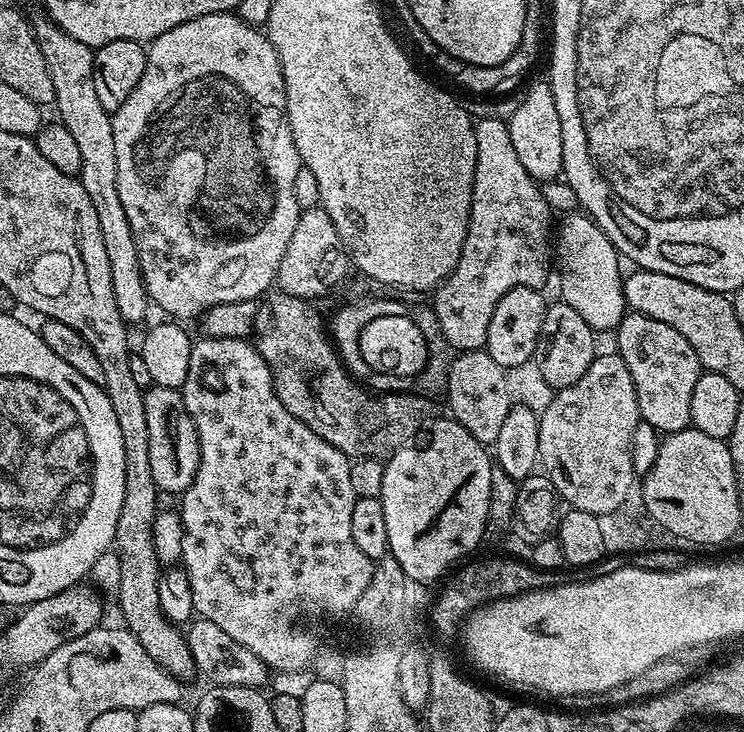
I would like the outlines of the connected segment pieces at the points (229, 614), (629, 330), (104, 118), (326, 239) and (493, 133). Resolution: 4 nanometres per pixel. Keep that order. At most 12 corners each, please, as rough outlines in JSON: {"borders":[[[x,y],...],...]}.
{"borders":[[[197,339],[199,619],[296,672],[374,562],[352,460],[247,339]],[[629,311],[614,330],[643,423],[692,423],[694,346]],[[31,17],[54,111],[82,158],[110,261],[114,302],[135,326],[150,309],[118,199],[112,117],[94,91],[94,50]],[[301,211],[276,275],[279,291],[316,302],[350,257],[330,214]],[[477,119],[466,242],[435,289],[451,419],[495,445],[514,399],[494,306],[554,272],[554,211]]]}

